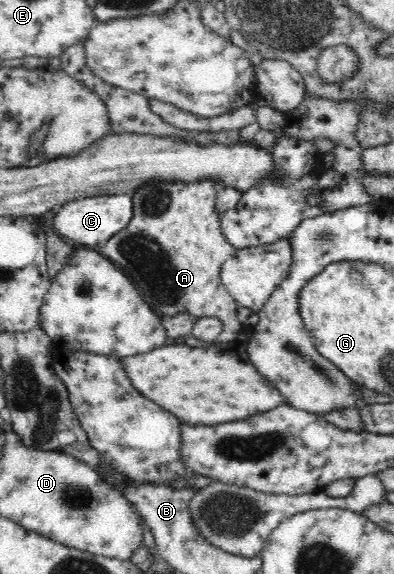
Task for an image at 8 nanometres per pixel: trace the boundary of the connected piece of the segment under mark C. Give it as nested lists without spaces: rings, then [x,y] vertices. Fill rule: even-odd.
[[[132,194],[103,195],[83,198],[65,203],[53,212],[53,228],[67,236],[69,240],[75,240],[79,244],[89,244],[89,248],[98,248],[95,244],[109,240],[114,234],[123,230],[133,216]]]

